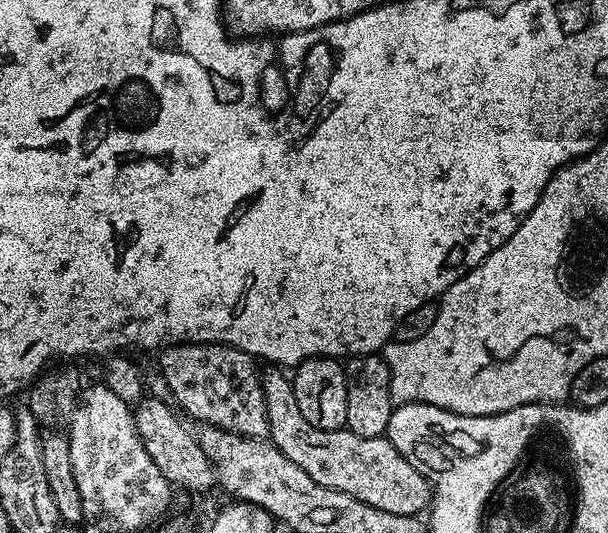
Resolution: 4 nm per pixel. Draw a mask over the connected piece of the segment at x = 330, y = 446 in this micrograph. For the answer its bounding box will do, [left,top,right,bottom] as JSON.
[262,366,433,516]

